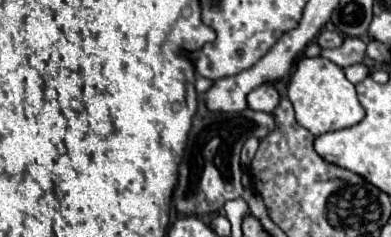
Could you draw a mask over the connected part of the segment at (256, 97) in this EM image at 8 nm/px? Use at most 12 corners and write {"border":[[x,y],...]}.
{"border":[[270,83],[246,97],[248,109],[272,113],[280,95]]}

